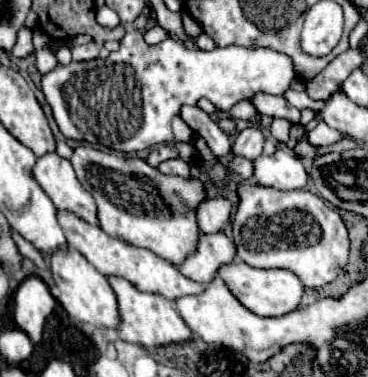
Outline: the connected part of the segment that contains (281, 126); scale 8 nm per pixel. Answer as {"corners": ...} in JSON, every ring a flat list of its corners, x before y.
{"corners":[[274,119,272,125,270,125,270,133,276,141,280,143,286,143,288,141,288,129,290,129,290,123,284,121,284,119]]}

